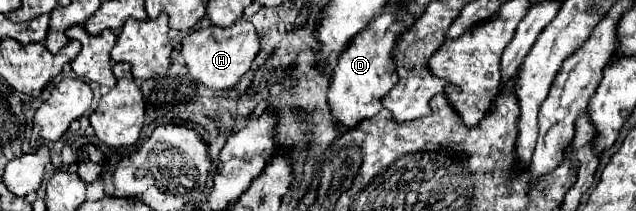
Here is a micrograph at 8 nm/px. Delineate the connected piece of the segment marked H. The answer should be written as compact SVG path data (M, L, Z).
M245 19L237 21L237 25L227 29L211 25L207 29L193 31L185 35L181 41L181 55L185 59L191 77L197 83L215 91L233 89L239 83L239 79L249 71L257 53L259 53L259 35L255 27Z

